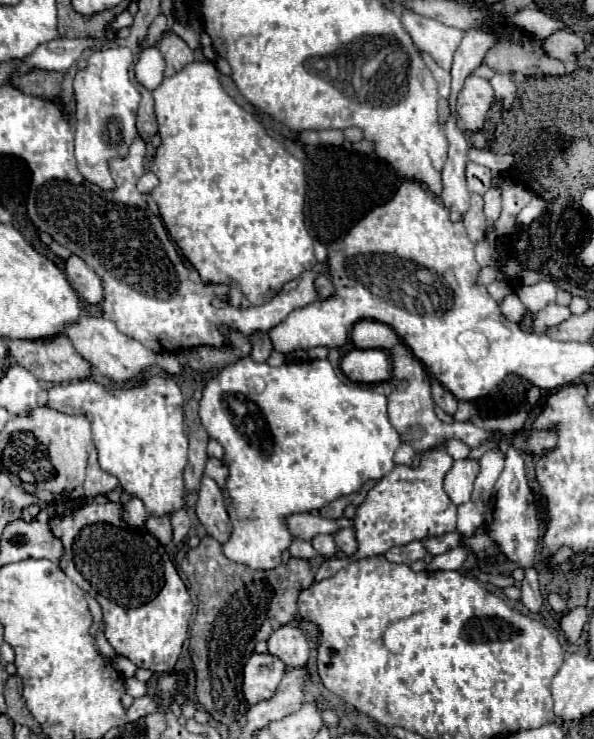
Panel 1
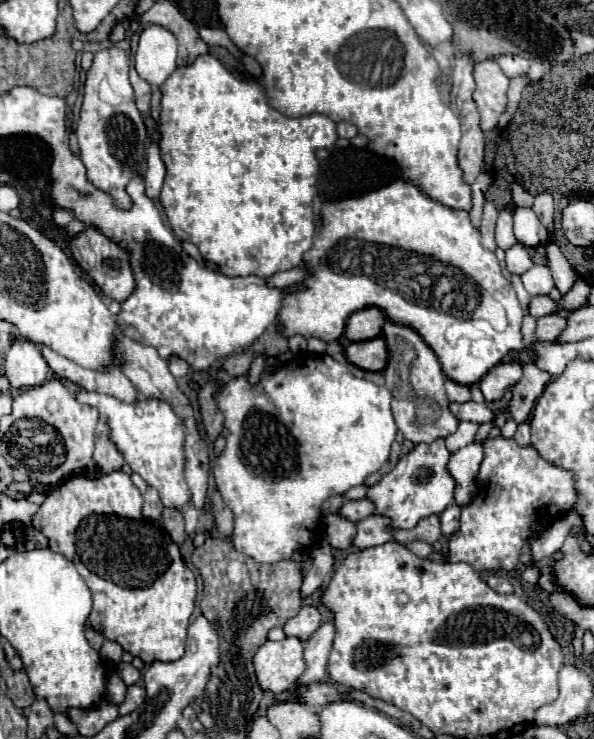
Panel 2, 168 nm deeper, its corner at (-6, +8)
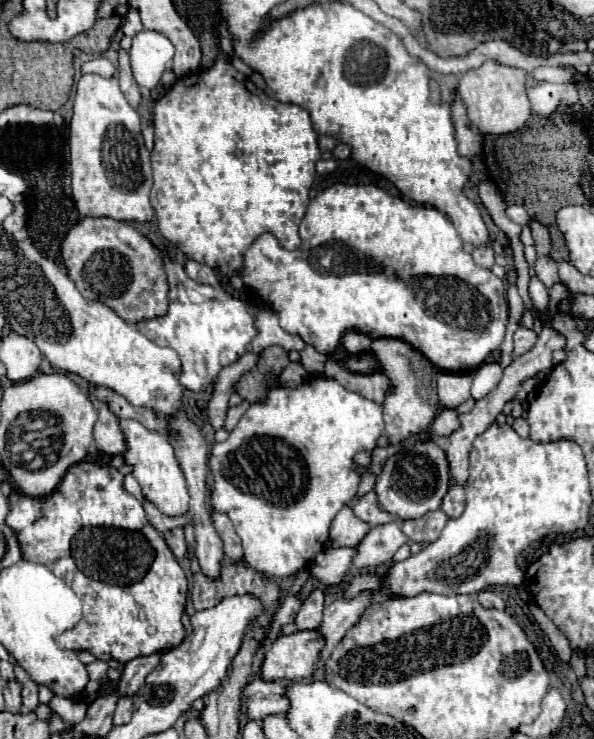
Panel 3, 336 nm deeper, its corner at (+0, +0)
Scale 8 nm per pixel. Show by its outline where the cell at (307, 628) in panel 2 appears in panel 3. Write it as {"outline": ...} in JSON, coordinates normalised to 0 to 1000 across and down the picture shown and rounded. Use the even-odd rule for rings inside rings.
{"outline":[[[527,798],[507,817],[507,825],[497,836],[500,853],[527,853],[537,850],[540,836],[544,836],[544,815],[547,815],[547,804],[544,798]]]}

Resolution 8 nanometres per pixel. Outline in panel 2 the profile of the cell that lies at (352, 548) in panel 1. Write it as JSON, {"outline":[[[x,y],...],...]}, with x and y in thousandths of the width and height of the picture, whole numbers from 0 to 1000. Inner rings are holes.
{"outline":[[[628,696],[628,698],[618,698],[614,704],[601,706],[601,723],[598,723],[594,736],[604,744],[638,739],[655,731],[662,731],[662,714],[655,712],[655,701]]]}

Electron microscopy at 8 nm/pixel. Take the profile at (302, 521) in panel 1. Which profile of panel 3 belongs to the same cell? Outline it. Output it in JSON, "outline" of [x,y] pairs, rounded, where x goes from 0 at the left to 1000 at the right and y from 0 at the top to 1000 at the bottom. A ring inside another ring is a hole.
{"outline":[[[625,663],[625,666],[618,666],[611,674],[604,674],[604,677],[594,682],[594,693],[598,693],[601,701],[621,706],[625,712],[638,712],[638,709],[652,709],[652,706],[668,704],[662,696],[655,696],[655,693],[648,693],[648,690],[638,687],[631,663]]]}

